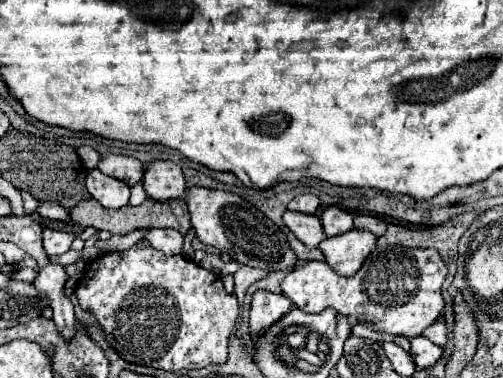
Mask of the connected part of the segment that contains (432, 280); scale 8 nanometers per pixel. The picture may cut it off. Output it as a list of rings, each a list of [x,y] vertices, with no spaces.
[[[376,248],[362,268],[350,276],[338,276],[326,262],[304,262],[296,266],[282,278],[282,294],[292,300],[292,304],[308,314],[318,314],[324,308],[334,308],[336,312],[354,318],[358,322],[372,324],[374,328],[394,334],[414,338],[420,336],[426,326],[440,318],[444,308],[444,298],[440,294],[442,282],[448,274],[438,250],[434,248]]]

